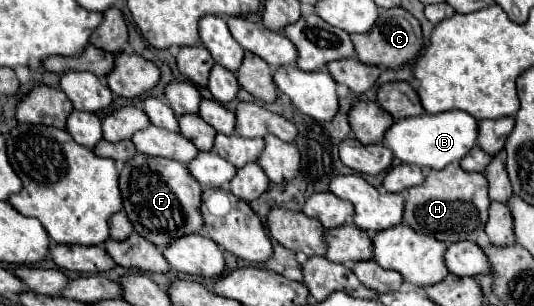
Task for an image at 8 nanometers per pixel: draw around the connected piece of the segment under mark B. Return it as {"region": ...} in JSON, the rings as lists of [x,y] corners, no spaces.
{"region":[[[447,111],[437,115],[419,115],[395,121],[391,129],[387,129],[383,143],[393,151],[397,159],[407,165],[419,165],[421,169],[443,169],[449,163],[459,163],[473,147],[475,137],[479,135],[479,127],[475,117],[463,111]]]}

